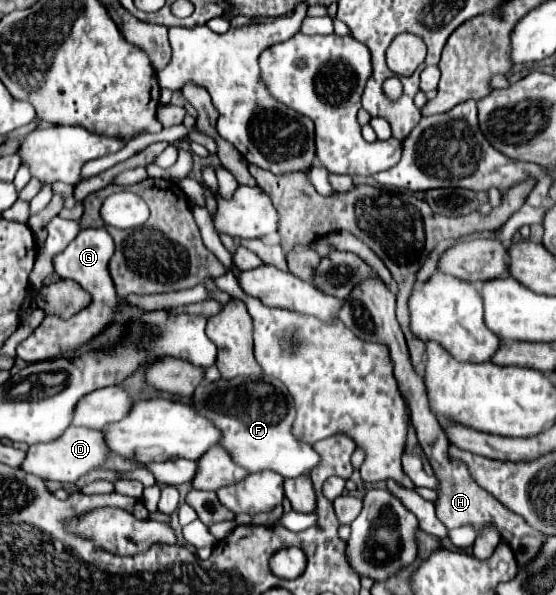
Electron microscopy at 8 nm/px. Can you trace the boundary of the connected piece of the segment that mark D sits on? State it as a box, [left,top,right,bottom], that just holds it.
[21,427,111,483]

